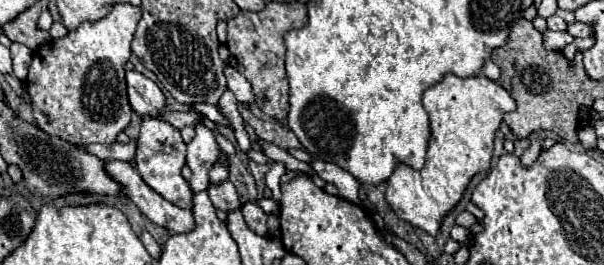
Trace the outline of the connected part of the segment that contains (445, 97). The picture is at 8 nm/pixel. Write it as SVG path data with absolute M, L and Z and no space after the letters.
M447 74L441 82L427 88L423 94L423 106L431 120L431 140L421 170L413 170L407 164L397 164L387 180L387 202L393 212L429 234L439 232L443 216L461 200L469 180L491 167L493 138L505 112L515 110L515 100L497 82L487 76L459 78Z

